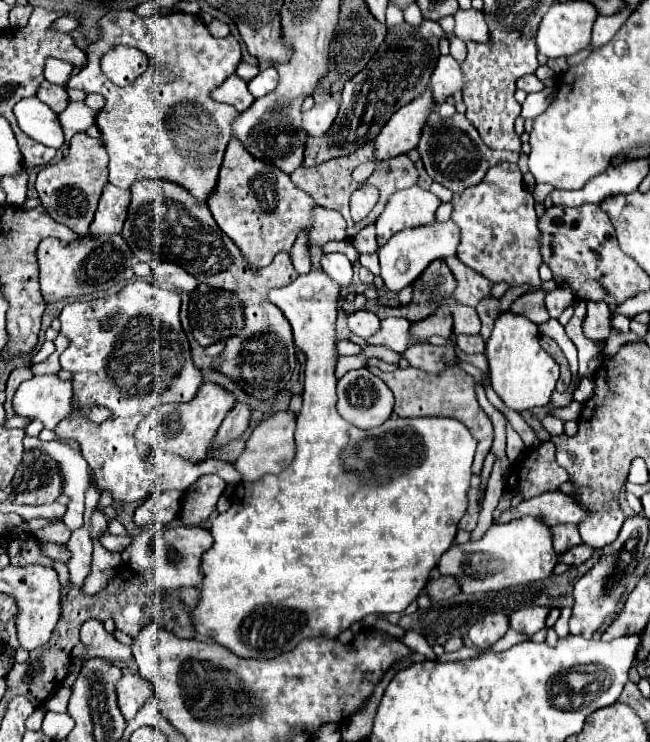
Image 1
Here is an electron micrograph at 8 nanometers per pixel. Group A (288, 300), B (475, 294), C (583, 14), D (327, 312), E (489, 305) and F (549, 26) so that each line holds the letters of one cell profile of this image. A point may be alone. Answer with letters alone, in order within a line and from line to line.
A D
B
C F
E

